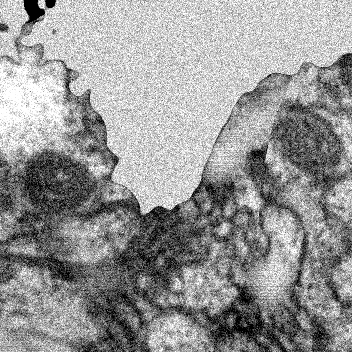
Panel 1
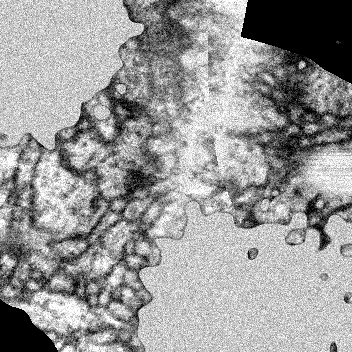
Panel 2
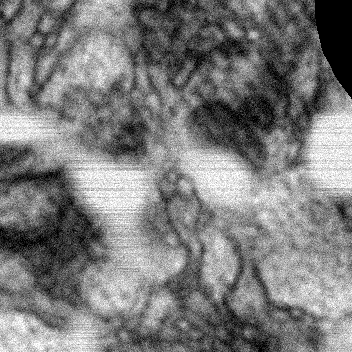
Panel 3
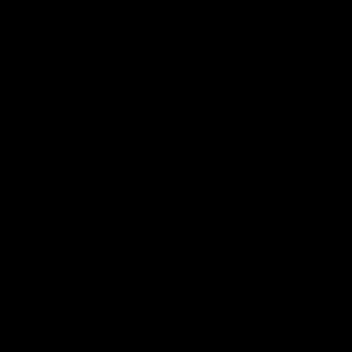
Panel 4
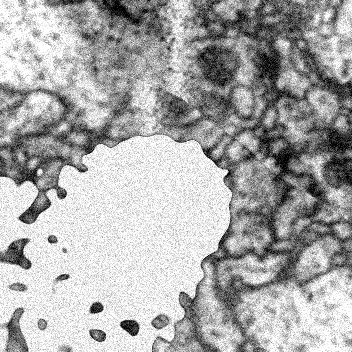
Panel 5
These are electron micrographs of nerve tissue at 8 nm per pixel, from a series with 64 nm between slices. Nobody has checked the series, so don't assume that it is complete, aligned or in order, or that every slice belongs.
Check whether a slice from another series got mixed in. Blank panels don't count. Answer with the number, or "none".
none

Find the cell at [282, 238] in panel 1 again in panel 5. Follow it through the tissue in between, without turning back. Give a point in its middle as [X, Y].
[39, 111]

